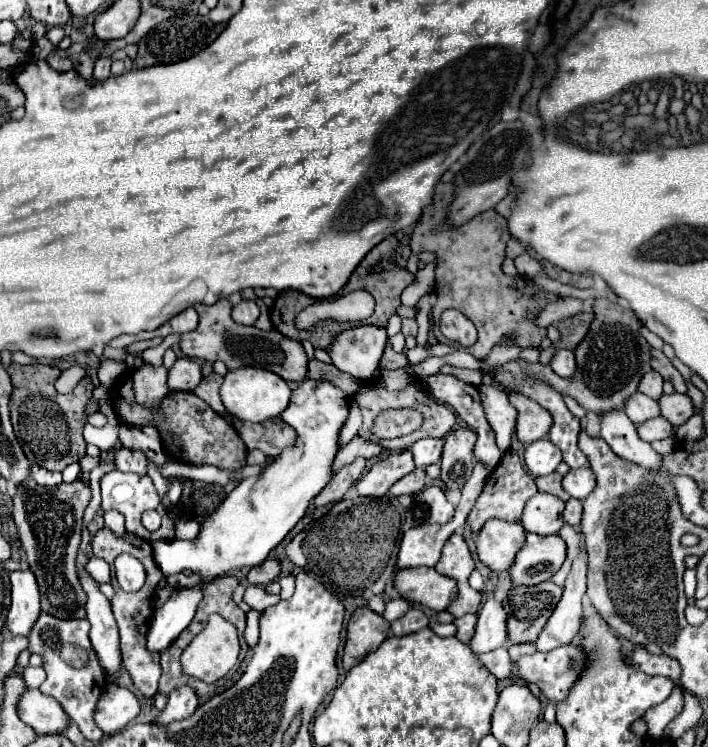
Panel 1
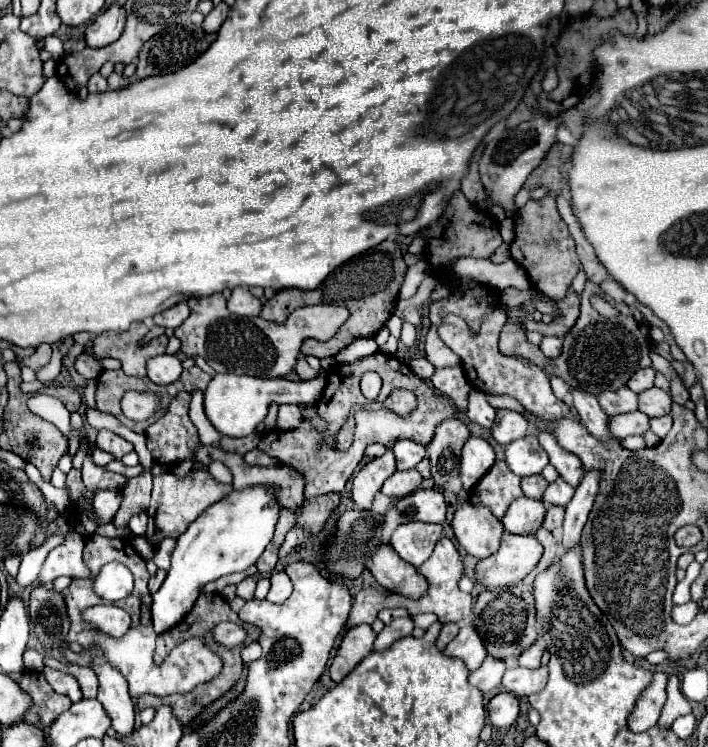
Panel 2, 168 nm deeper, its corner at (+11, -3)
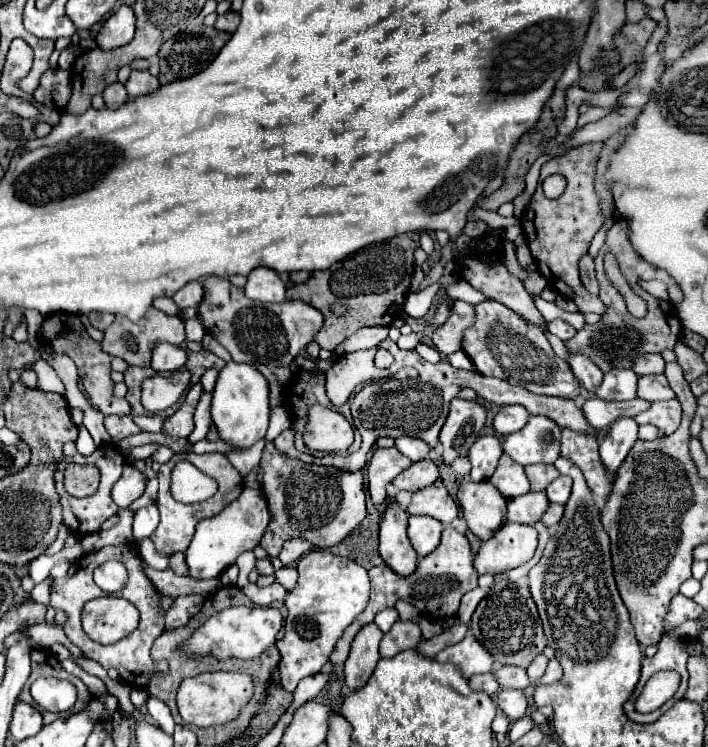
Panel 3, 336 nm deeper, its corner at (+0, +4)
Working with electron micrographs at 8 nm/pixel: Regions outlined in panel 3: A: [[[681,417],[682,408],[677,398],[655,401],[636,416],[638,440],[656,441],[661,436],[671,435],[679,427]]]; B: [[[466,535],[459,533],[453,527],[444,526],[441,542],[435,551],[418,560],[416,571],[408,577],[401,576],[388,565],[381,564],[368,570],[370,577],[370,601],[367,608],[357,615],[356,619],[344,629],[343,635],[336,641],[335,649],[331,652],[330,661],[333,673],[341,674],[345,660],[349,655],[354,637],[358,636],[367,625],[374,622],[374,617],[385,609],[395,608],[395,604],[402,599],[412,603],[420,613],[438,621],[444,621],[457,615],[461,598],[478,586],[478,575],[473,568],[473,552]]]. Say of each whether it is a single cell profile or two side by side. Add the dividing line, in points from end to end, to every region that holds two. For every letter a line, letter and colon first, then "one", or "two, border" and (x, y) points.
A: two, border (638, 426), (645, 423), (653, 424), (664, 434)
B: one

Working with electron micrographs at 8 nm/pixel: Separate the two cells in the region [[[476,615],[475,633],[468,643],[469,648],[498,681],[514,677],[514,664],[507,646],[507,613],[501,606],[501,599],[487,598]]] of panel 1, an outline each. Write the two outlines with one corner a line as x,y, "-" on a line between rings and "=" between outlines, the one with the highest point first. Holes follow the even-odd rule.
487,598
477,612
475,633
468,643
474,655
484,655
509,644
507,638
507,613
501,606
501,599
=
507,645
498,647
488,653
484,653
484,655
478,656
478,658
498,681
504,679
508,680
510,677
514,677
514,664
508,653

